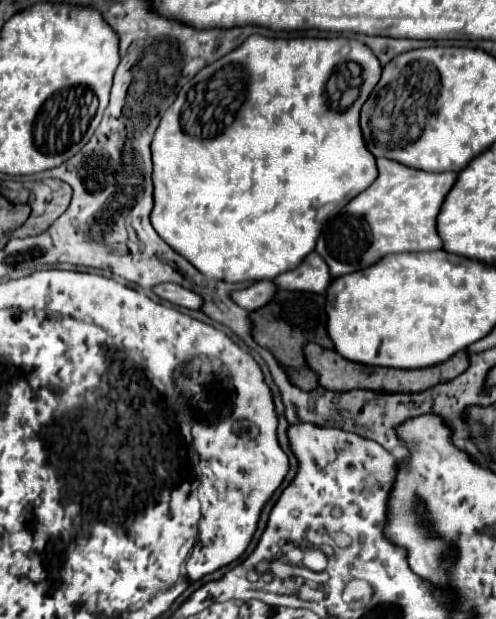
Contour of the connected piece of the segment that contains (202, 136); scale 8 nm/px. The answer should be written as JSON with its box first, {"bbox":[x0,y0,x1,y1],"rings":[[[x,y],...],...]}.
{"bbox":[151,34,381,282],"rings":[[[253,34],[249,36],[249,40],[245,40],[245,44],[241,44],[239,48],[235,48],[233,52],[229,52],[227,56],[219,58],[217,62],[205,66],[195,78],[191,78],[185,88],[181,88],[181,92],[177,94],[175,102],[167,108],[165,116],[161,118],[159,122],[159,128],[155,132],[155,138],[153,138],[153,144],[151,144],[151,150],[153,150],[153,184],[155,184],[155,208],[151,212],[151,224],[153,228],[157,230],[157,234],[175,250],[179,252],[181,256],[185,256],[199,272],[203,272],[205,276],[209,278],[215,278],[215,280],[225,280],[225,282],[245,282],[245,280],[273,280],[277,278],[279,274],[283,272],[289,272],[293,268],[297,268],[297,264],[301,264],[301,260],[315,250],[315,242],[319,238],[319,232],[321,232],[321,226],[317,224],[317,210],[325,204],[333,204],[333,206],[339,206],[343,208],[349,200],[353,200],[357,194],[361,194],[365,188],[369,188],[369,184],[373,184],[373,180],[377,178],[377,164],[375,164],[375,156],[365,148],[365,140],[361,136],[361,128],[359,128],[359,114],[361,114],[361,106],[365,104],[365,100],[369,98],[369,92],[375,88],[377,80],[381,78],[381,64],[377,60],[377,56],[373,52],[369,52],[369,48],[355,40],[355,38],[343,38],[343,36],[337,36],[337,38],[265,38],[265,36],[259,36],[259,34]]]}

